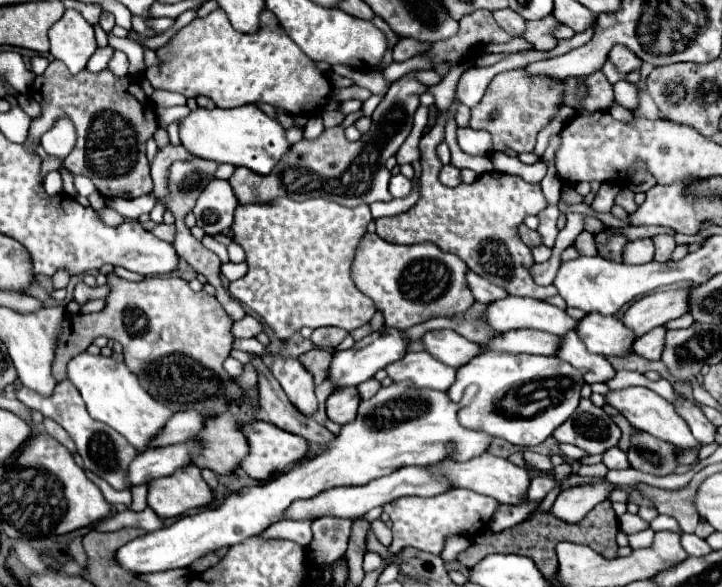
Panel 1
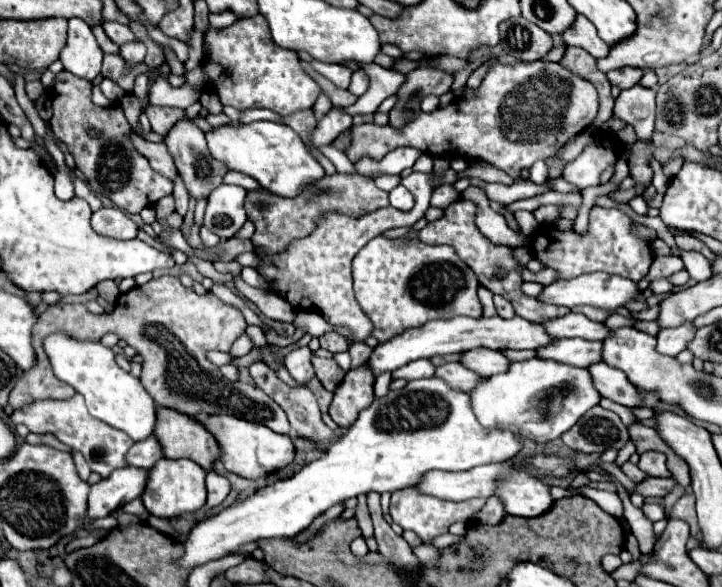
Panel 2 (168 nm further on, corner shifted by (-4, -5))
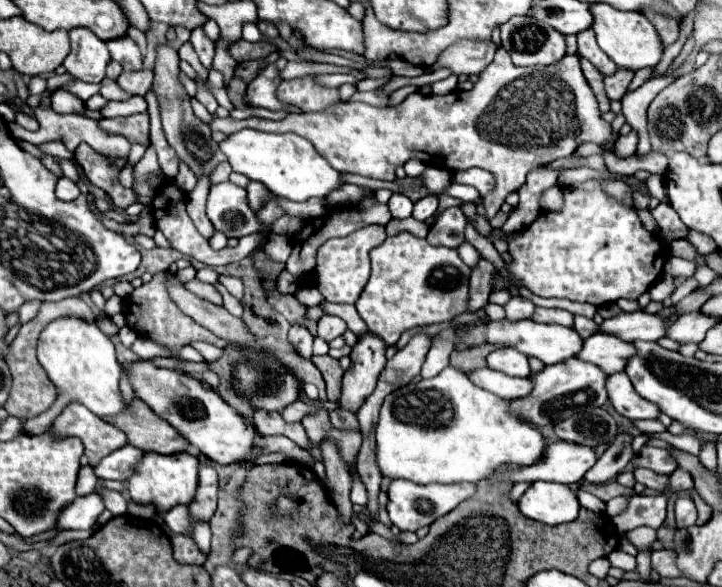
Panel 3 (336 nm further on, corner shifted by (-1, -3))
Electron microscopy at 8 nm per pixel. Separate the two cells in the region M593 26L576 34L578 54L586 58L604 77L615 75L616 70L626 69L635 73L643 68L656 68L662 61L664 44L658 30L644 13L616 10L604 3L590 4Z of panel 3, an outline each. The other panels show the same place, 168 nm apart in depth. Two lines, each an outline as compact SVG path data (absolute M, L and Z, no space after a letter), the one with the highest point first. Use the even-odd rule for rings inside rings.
M604 3L590 4L590 10L594 19L592 30L595 31L599 48L615 62L618 69L631 70L635 73L636 70L643 68L656 68L659 61L662 61L664 44L658 30L644 13L616 10Z
M592 28L579 32L579 34L576 34L576 38L578 42L578 54L586 58L604 77L615 75L618 66L599 48L595 31Z

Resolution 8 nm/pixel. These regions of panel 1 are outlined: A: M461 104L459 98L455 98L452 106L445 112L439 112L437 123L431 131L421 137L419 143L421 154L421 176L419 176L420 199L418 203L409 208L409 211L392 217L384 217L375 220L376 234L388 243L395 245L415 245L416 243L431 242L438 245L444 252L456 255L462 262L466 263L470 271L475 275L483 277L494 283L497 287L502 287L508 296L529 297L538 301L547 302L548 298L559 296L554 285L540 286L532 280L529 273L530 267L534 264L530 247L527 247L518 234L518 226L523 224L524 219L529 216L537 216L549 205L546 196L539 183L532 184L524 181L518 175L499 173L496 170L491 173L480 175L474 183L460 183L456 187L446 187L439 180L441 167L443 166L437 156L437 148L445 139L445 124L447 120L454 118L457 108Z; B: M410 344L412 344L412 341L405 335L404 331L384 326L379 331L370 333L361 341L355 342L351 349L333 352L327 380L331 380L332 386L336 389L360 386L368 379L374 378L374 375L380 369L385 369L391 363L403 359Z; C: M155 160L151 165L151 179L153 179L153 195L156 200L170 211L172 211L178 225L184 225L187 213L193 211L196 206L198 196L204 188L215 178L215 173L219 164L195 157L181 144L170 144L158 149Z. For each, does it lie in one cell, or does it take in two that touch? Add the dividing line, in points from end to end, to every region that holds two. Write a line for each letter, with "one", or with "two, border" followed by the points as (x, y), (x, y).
A: one
B: one
C: two, border (193, 158), (177, 160), (169, 168), (168, 194), (164, 199), (160, 200)

